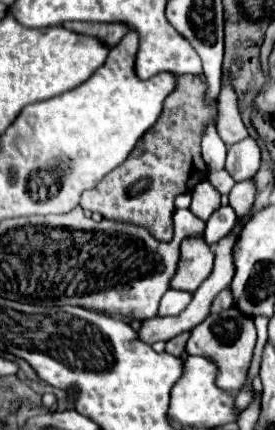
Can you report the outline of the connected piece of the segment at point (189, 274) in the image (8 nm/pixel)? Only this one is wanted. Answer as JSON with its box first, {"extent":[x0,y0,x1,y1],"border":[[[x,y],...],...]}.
{"extent":[169,238,213,292],"border":[[[185,238],[181,242],[181,258],[177,272],[169,282],[169,288],[195,292],[199,284],[209,276],[213,268],[213,250],[205,244],[203,238]]]}

